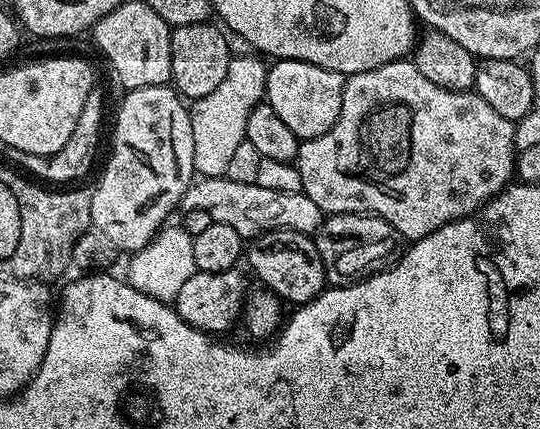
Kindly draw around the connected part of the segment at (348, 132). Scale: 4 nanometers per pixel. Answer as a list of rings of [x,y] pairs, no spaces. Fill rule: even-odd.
[[[398,59],[392,63],[381,65],[377,69],[369,69],[365,73],[346,76],[343,85],[343,110],[337,117],[333,129],[321,137],[304,139],[299,144],[299,158],[297,166],[301,173],[302,192],[313,201],[327,215],[357,215],[366,213],[368,215],[379,215],[400,237],[407,241],[414,241],[441,229],[446,223],[452,223],[463,219],[467,215],[474,215],[484,203],[488,203],[493,196],[498,195],[504,187],[512,182],[515,175],[515,157],[517,150],[514,143],[514,131],[516,124],[512,120],[501,117],[479,95],[471,91],[450,91],[441,89],[441,85],[433,85],[424,75],[415,68],[414,62],[407,59]]]

